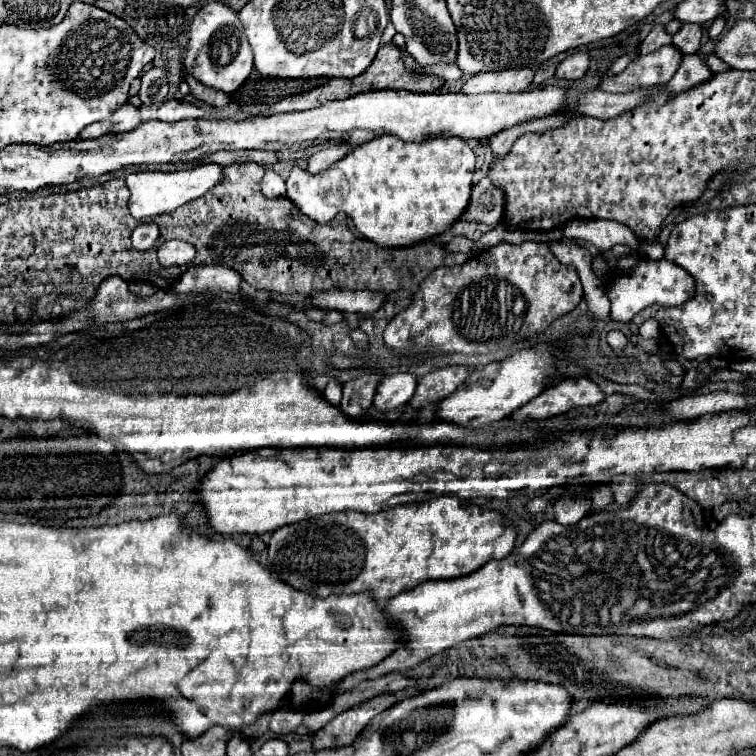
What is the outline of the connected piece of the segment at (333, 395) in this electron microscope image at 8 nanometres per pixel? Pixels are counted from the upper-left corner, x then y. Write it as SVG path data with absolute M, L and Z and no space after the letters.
M331 379L329 383L327 383L327 387L325 387L325 391L323 391L323 397L327 399L327 403L331 403L331 405L339 405L339 401L341 401L341 383L339 381L335 381L335 379Z

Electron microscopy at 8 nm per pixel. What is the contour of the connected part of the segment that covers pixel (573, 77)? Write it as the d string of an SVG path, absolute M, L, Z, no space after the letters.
M573 53L561 61L557 67L557 77L567 81L579 81L589 69L589 55L587 53Z

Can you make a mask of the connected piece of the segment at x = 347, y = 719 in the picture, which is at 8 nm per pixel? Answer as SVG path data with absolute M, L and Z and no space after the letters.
M379 695L365 703L359 703L353 709L339 713L333 721L329 721L321 731L313 735L313 749L337 749L341 745L351 745L361 729L381 711L395 705L393 695Z

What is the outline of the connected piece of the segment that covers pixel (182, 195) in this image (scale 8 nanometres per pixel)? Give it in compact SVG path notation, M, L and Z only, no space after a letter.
M205 163L205 165L189 167L183 171L175 171L175 173L131 173L125 177L131 191L129 211L135 219L171 213L177 207L185 205L187 201L193 201L201 197L203 193L207 193L209 189L213 189L221 181L221 173L223 173L223 167L217 163Z

